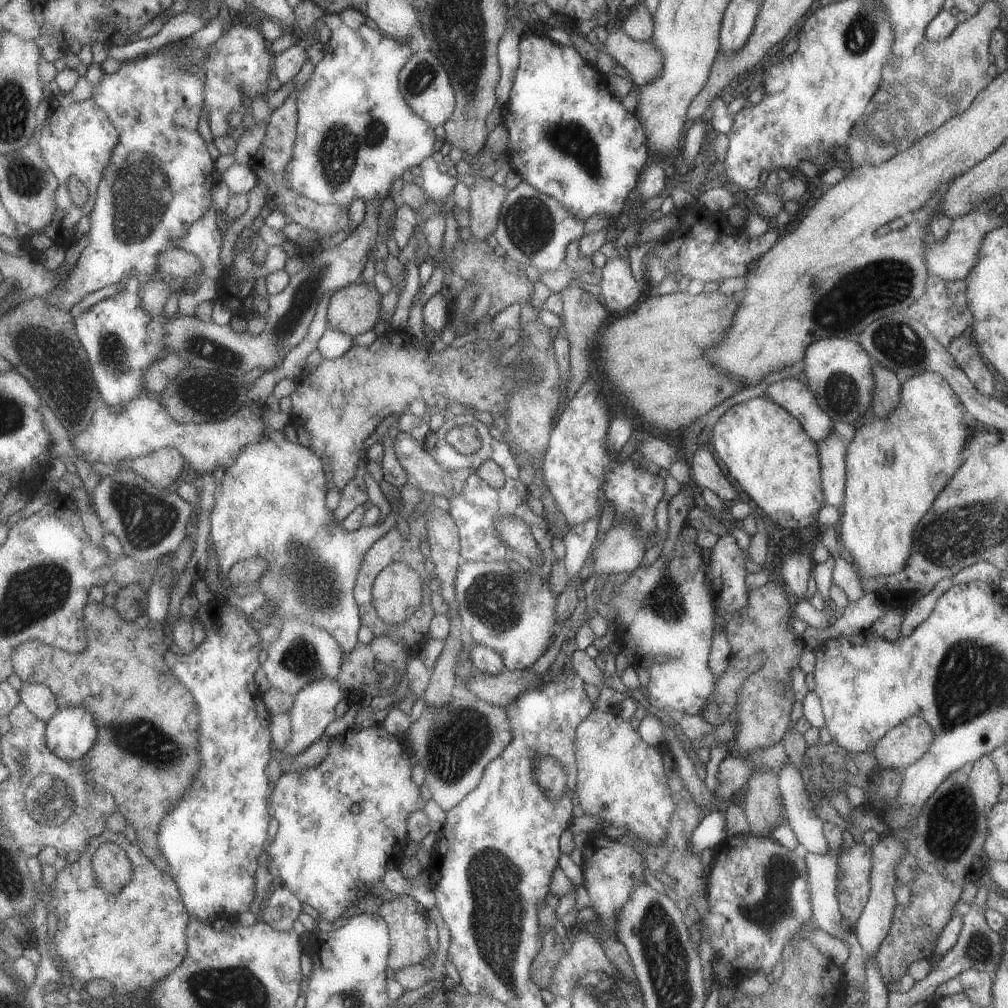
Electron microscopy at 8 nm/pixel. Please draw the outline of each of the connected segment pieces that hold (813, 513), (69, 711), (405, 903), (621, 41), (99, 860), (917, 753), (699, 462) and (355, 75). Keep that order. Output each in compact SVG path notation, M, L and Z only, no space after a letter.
M765 396L735 404L711 425L708 437L715 456L723 462L729 476L773 524L800 532L811 524L817 524L817 512L827 504L821 488L816 442L807 436L799 421L784 408Z
M85 707L61 709L47 724L46 745L63 760L78 761L97 742L95 717Z
M400 895L395 899L382 904L379 914L388 922L392 951L390 954L390 968L393 971L404 969L409 964L422 964L425 956L429 954L429 944L425 938L425 908L421 903L409 895Z
M609 24L607 33L608 35L604 43L605 54L614 58L616 64L622 66L628 72L627 76L632 81L631 90L620 99L620 103L629 114L634 114L639 88L653 82L662 73L662 54L651 39L644 41L633 40L617 24Z
M117 843L102 846L95 855L95 870L99 882L119 894L134 877L134 866L128 852Z
M906 718L890 728L870 752L883 769L897 769L918 761L933 742L933 731L923 718Z
M708 443L699 446L693 452L691 458L691 476L695 486L701 489L709 488L722 500L733 500L738 497L733 484L723 476L721 468L715 462L713 454L709 452Z
M325 13L322 18L331 30L330 40L324 48L324 57L319 63L316 63L310 81L298 90L296 94L296 101L298 106L298 137L294 148L294 155L291 160L285 165L285 178L289 187L294 188L301 196L310 198L312 201L321 203L322 205L339 205L348 207L351 206L353 200L360 198L364 203L369 204L374 201L383 201L389 194L391 194L391 186L395 178L401 178L409 168L419 166L421 162L436 150L433 147L436 136L434 135L434 127L427 121L419 118L414 110L411 110L405 95L402 93L402 86L400 85L400 74L407 61L413 56L411 49L407 42L401 42L393 39L389 35L384 35L380 30L375 31L369 28L367 24L361 25L358 30L352 30L341 20L339 13Z

